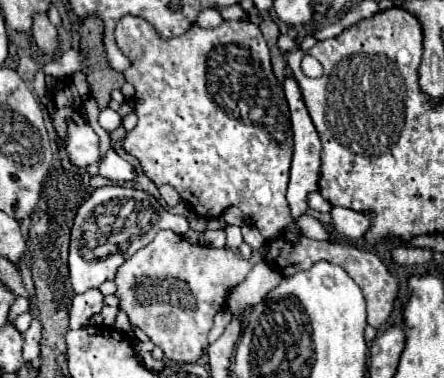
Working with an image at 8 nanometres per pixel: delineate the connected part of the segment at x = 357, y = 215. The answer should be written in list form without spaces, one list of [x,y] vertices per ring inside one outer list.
[[[335,206],[331,210],[331,224],[337,234],[349,240],[359,240],[367,234],[367,228],[371,228],[371,214],[369,212],[355,212],[351,208]]]

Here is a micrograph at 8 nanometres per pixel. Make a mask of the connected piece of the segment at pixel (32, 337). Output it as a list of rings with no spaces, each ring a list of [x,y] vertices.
[[[37,318],[31,320],[31,326],[23,336],[23,358],[27,362],[37,362],[39,360],[39,338],[41,338],[41,322]]]

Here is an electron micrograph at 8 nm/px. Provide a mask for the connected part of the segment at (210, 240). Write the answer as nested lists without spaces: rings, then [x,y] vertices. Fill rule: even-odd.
[[[207,230],[203,236],[205,236],[205,244],[211,248],[225,246],[225,230]]]

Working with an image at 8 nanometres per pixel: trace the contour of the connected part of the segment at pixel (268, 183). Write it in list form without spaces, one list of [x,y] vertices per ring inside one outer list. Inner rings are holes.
[[[123,16],[115,28],[115,38],[121,52],[133,62],[123,76],[135,86],[135,114],[139,116],[137,126],[127,132],[123,146],[141,162],[145,174],[157,186],[171,184],[183,202],[203,218],[217,218],[225,208],[237,206],[253,226],[259,228],[265,240],[275,238],[293,222],[301,226],[299,230],[307,238],[327,242],[337,240],[323,222],[309,214],[299,216],[299,220],[291,220],[291,210],[285,200],[293,156],[289,106],[283,94],[283,84],[271,70],[265,38],[255,24],[229,20],[211,30],[191,26],[177,38],[161,40],[147,20]]]

